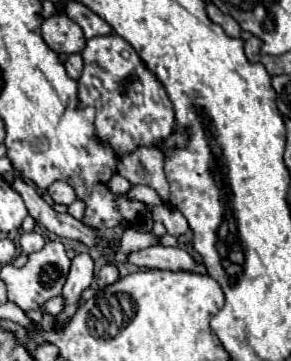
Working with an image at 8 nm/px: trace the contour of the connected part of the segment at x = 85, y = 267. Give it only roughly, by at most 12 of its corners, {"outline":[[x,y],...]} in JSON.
{"outline":[[92,258],[72,260],[62,290],[64,308],[56,314],[54,330],[72,320],[80,308],[80,294],[94,278]]}

